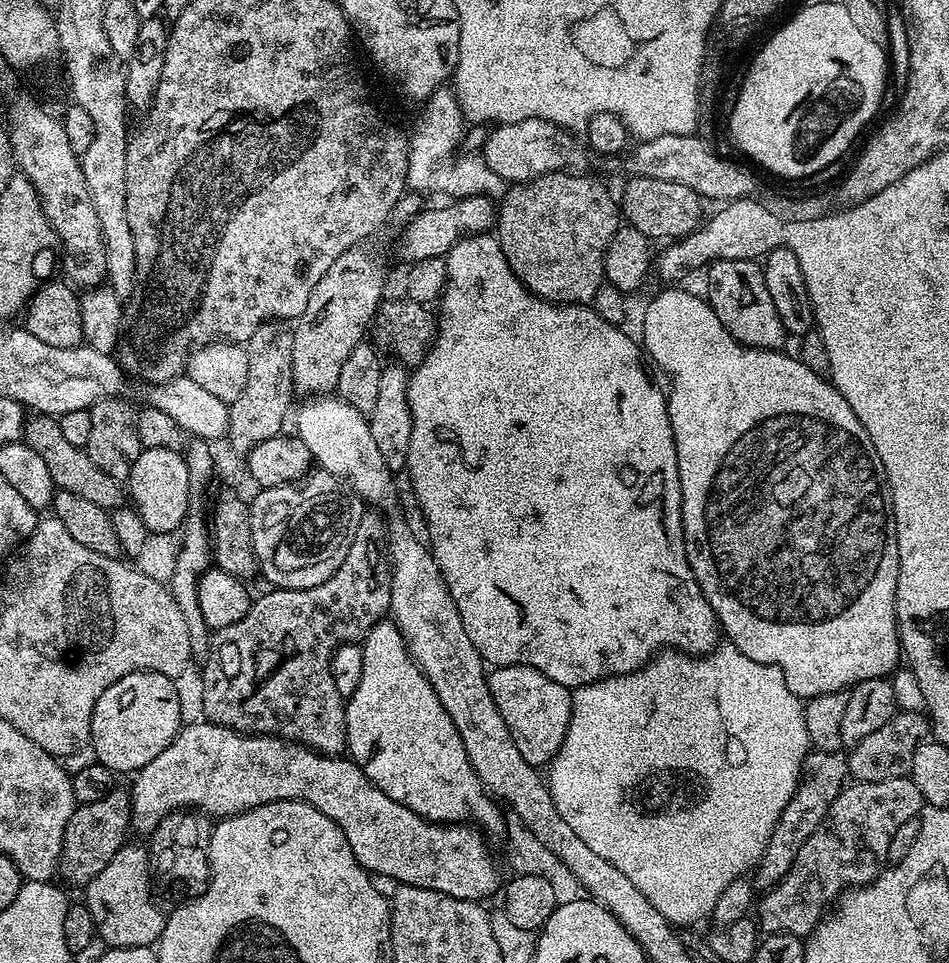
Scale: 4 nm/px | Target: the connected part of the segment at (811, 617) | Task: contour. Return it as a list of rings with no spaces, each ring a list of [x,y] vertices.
[[[682,286],[666,287],[668,289],[665,292],[658,293],[649,302],[648,309],[644,312],[644,344],[642,340],[642,348],[649,361],[652,359],[666,375],[672,376],[672,389],[667,389],[666,399],[668,413],[670,414],[670,426],[674,430],[674,442],[678,454],[678,482],[682,490],[682,526],[684,527],[686,558],[690,562],[690,570],[694,574],[706,602],[710,602],[714,614],[720,619],[720,626],[727,643],[733,644],[738,650],[742,650],[742,654],[746,654],[746,658],[754,658],[754,662],[774,664],[778,670],[782,670],[788,689],[801,698],[830,694],[831,692],[843,692],[863,680],[878,678],[879,676],[887,677],[896,671],[902,660],[900,632],[896,628],[896,587],[898,586],[900,559],[898,558],[896,523],[892,517],[892,497],[888,495],[888,479],[884,473],[882,458],[878,458],[878,450],[874,450],[874,442],[870,438],[870,434],[866,434],[862,422],[858,422],[854,410],[850,410],[850,402],[846,402],[846,398],[842,398],[842,394],[825,377],[814,374],[814,370],[810,370],[810,366],[806,366],[795,355],[787,356],[787,351],[751,348],[745,344],[740,344],[726,330],[726,326],[722,326],[722,322],[718,322],[718,314],[714,314],[714,310],[708,305],[708,301],[703,295],[695,296],[694,293],[678,287]]]

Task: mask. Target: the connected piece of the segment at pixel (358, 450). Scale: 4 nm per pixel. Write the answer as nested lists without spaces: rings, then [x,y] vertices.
[[[308,398],[297,412],[295,409],[295,435],[306,442],[306,450],[310,450],[313,461],[321,464],[330,475],[345,480],[361,501],[369,500],[372,506],[386,503],[392,496],[394,476],[388,471],[386,462],[382,462],[382,454],[370,434],[365,413],[354,410],[354,406],[342,399],[328,399],[332,398]]]

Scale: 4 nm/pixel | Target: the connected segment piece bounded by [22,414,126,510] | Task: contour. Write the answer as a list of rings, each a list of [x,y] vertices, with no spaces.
[[[32,414],[25,419],[22,443],[30,446],[46,462],[46,470],[50,470],[53,485],[59,490],[70,490],[70,494],[79,494],[80,497],[94,502],[94,506],[102,506],[109,510],[121,507],[126,500],[126,488],[121,481],[110,478],[104,470],[98,470],[88,456],[85,449],[73,446],[62,435],[62,426],[55,416],[41,416]]]

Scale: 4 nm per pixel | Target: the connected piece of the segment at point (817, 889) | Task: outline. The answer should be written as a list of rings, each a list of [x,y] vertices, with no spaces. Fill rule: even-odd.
[[[908,776],[886,778],[882,782],[865,784],[852,782],[841,788],[838,798],[828,805],[828,812],[822,818],[818,830],[814,830],[814,834],[810,834],[810,838],[802,842],[798,858],[794,858],[794,866],[790,866],[783,878],[761,895],[764,896],[761,900],[759,897],[758,927],[761,933],[785,932],[801,938],[811,937],[812,931],[824,919],[830,906],[837,903],[841,893],[857,886],[871,884],[880,875],[886,864],[884,859],[892,848],[892,839],[899,834],[903,824],[910,823],[912,819],[913,823],[921,815],[924,807],[924,799],[918,786],[914,786],[914,782]]]

